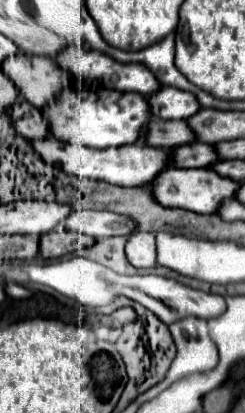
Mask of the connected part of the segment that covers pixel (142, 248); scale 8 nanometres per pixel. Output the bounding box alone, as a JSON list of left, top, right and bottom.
[126,232,156,268]

